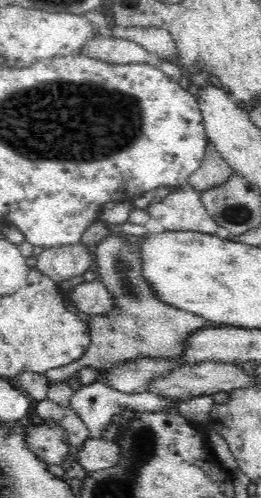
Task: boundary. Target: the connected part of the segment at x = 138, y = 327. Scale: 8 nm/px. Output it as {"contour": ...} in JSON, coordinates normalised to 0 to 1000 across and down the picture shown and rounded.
{"contour":[[[425,468],[379,484],[375,496],[352,506],[360,518],[360,542],[387,556],[383,566],[406,570],[421,590],[437,594],[437,620],[406,633],[345,633],[337,657],[345,659],[349,687],[337,701],[314,713],[307,737],[352,735],[372,743],[398,745],[406,739],[441,735],[448,729],[479,727],[513,719],[686,719],[701,711],[709,681],[774,657],[828,655],[743,629],[690,624],[674,616],[651,616],[636,608],[613,608],[598,592],[582,592],[582,580],[544,556],[544,522],[529,490],[498,490],[487,472],[471,468]]]}

